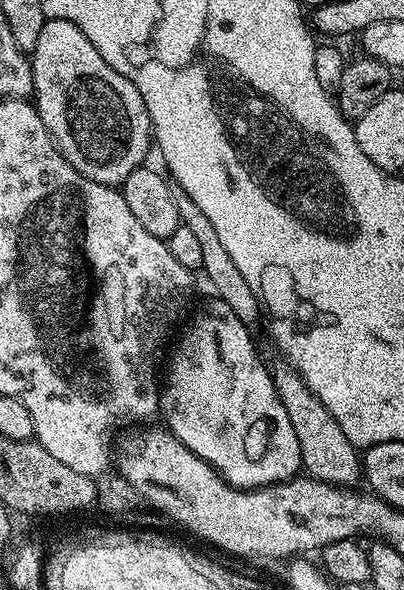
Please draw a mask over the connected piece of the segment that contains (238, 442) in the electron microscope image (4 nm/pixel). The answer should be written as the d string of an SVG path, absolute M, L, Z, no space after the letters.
M214 297L211 298L211 303L207 305L206 308L203 309L202 312L199 313L198 316L195 317L194 320L190 323L190 328L187 329L186 332L182 335L182 340L178 343L178 348L175 349L174 352L170 355L170 368L166 371L166 379L164 375L164 382L160 387L160 415L161 418L166 418L165 426L168 428L171 435L175 435L179 441L184 444L188 449L192 449L192 453L196 453L196 457L200 457L204 461L208 461L208 465L212 465L218 471L219 475L222 476L223 479L226 480L227 483L232 487L236 487L239 489L253 489L256 487L269 487L271 483L284 483L288 479L293 479L295 476L299 474L300 468L302 467L302 458L300 457L300 441L296 437L296 429L292 429L292 421L288 421L288 413L284 409L284 405L280 401L280 397L276 393L276 389L274 388L274 376L272 374L271 368L269 366L265 367L262 364L262 359L258 356L258 351L254 348L254 339L250 336L251 328L244 321L240 321L240 317L236 317L236 313L232 313L232 305L228 305L223 299Z

